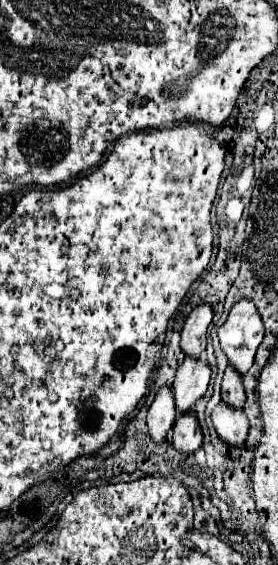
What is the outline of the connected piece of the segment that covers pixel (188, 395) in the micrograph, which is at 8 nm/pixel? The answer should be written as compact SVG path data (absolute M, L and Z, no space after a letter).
M185 357L173 381L173 395L175 395L179 415L193 411L195 403L207 391L209 377L211 377L211 369L207 363L193 357Z

